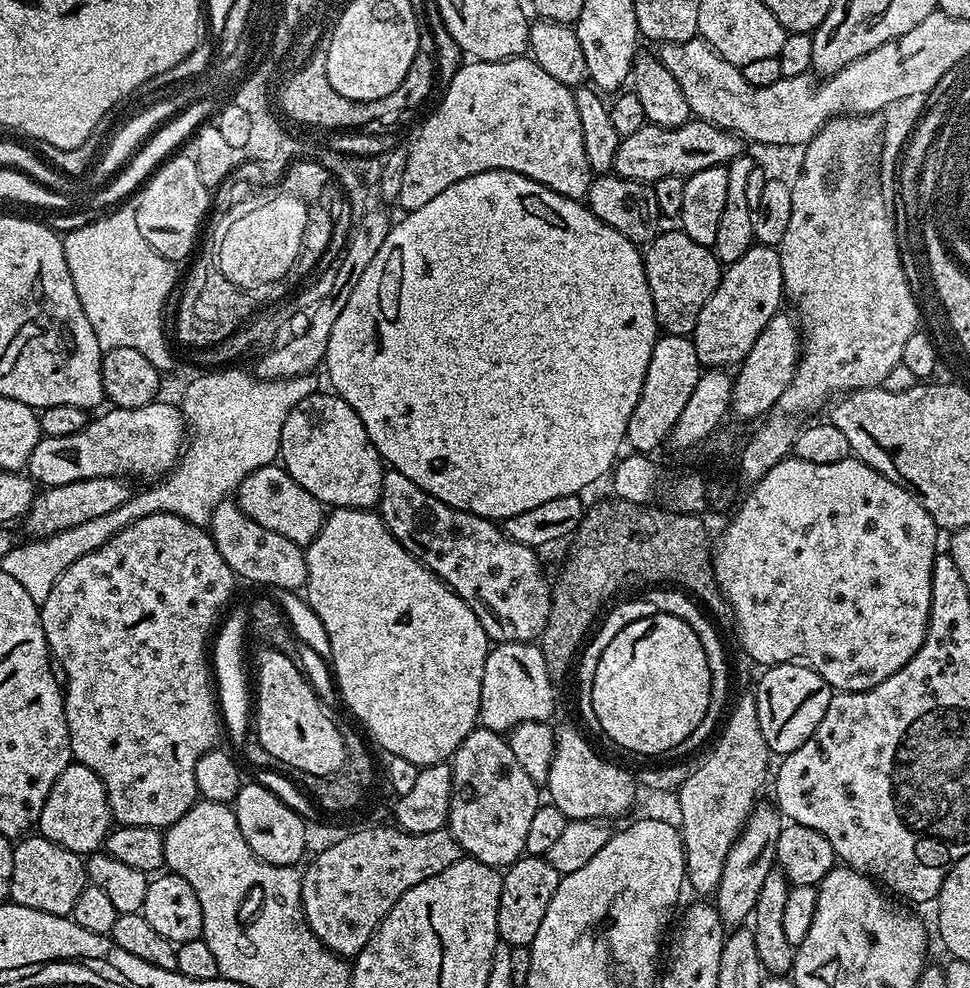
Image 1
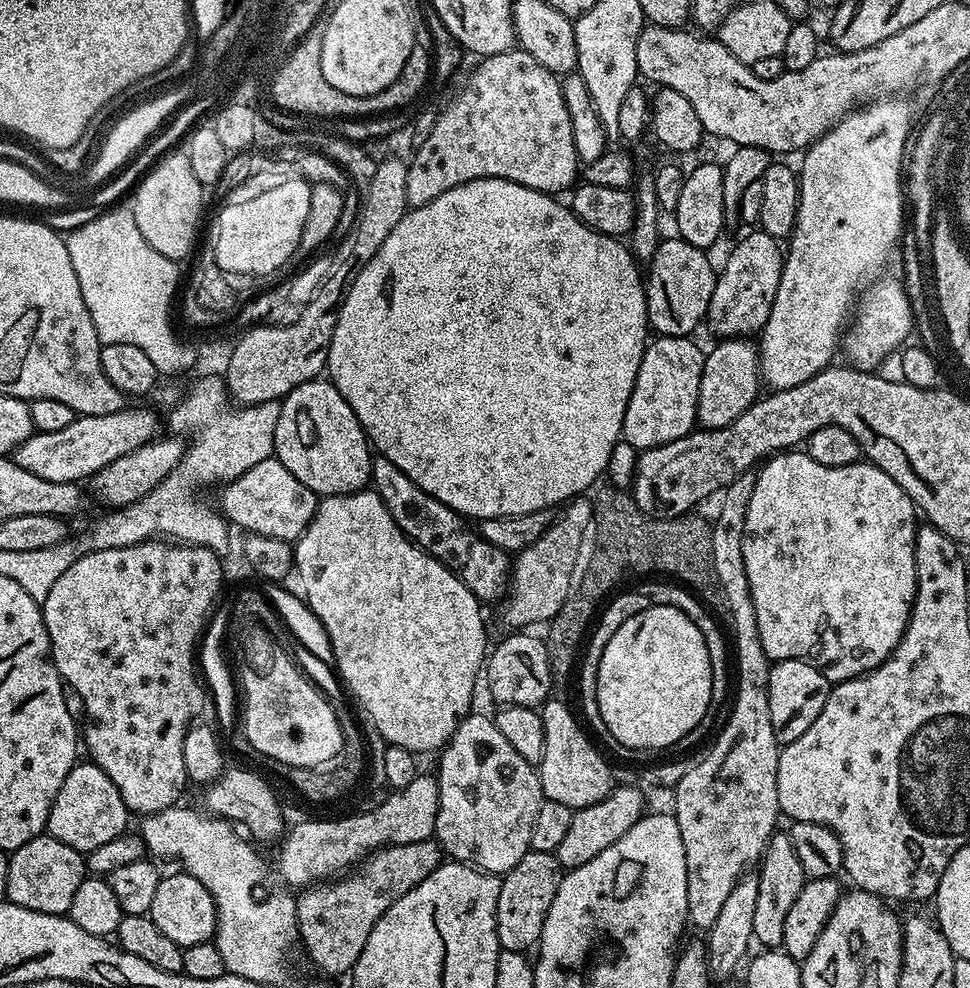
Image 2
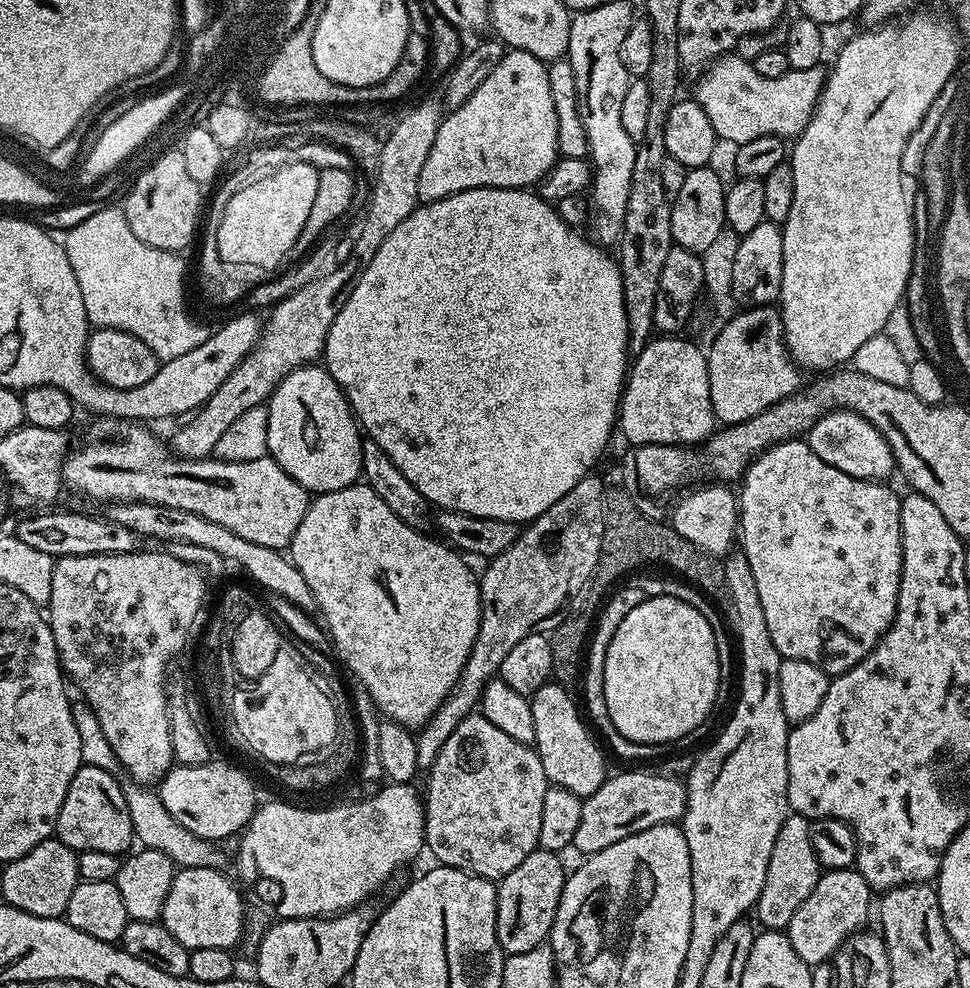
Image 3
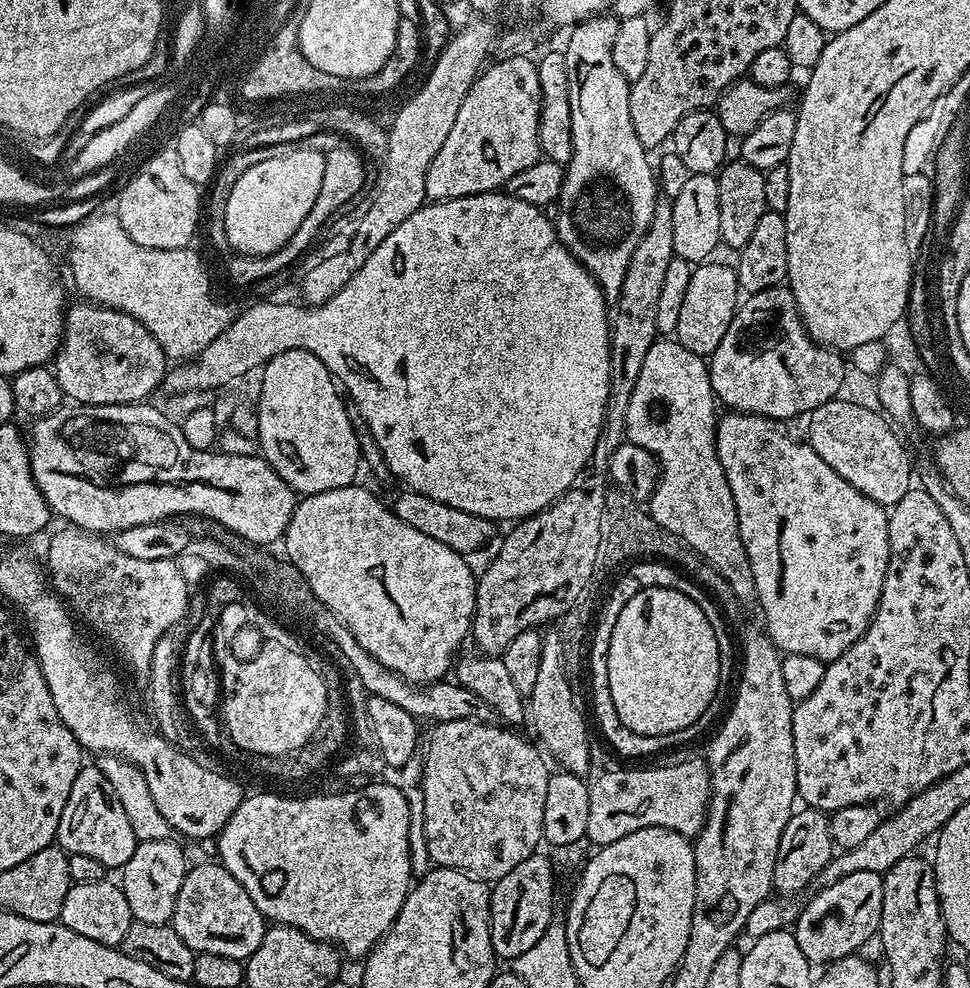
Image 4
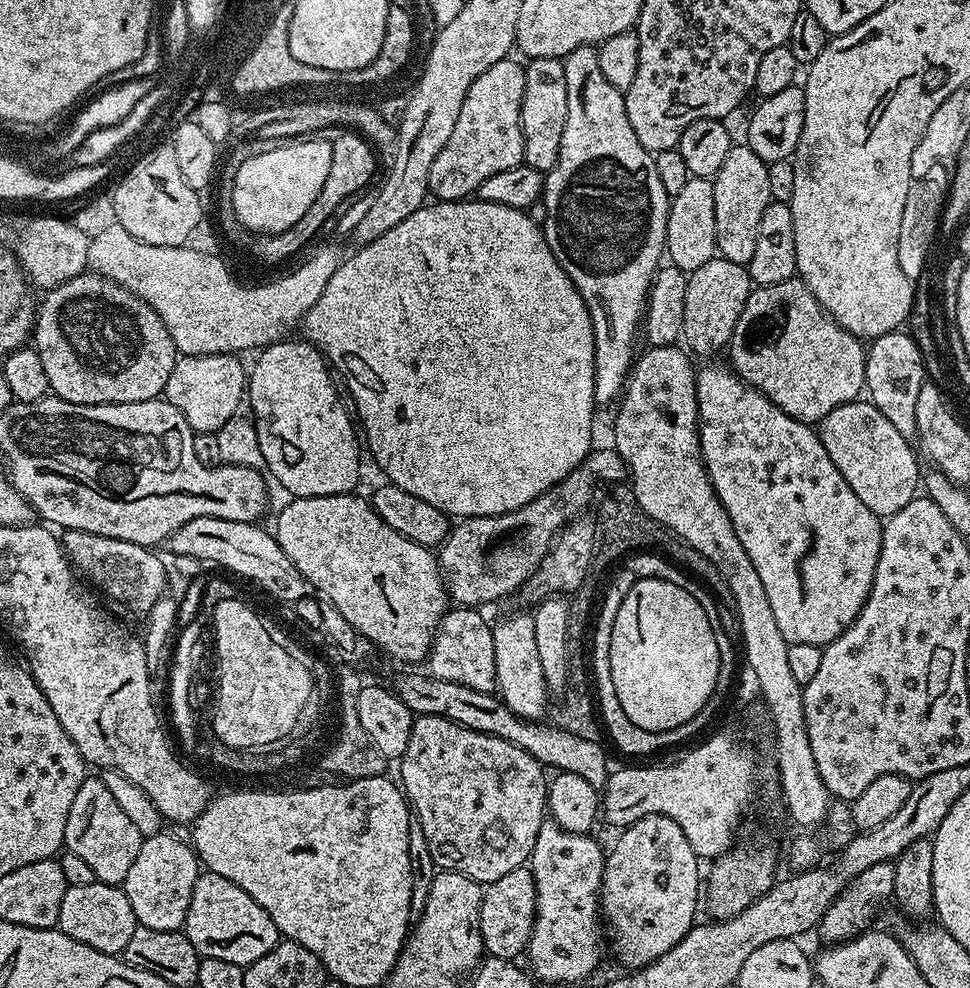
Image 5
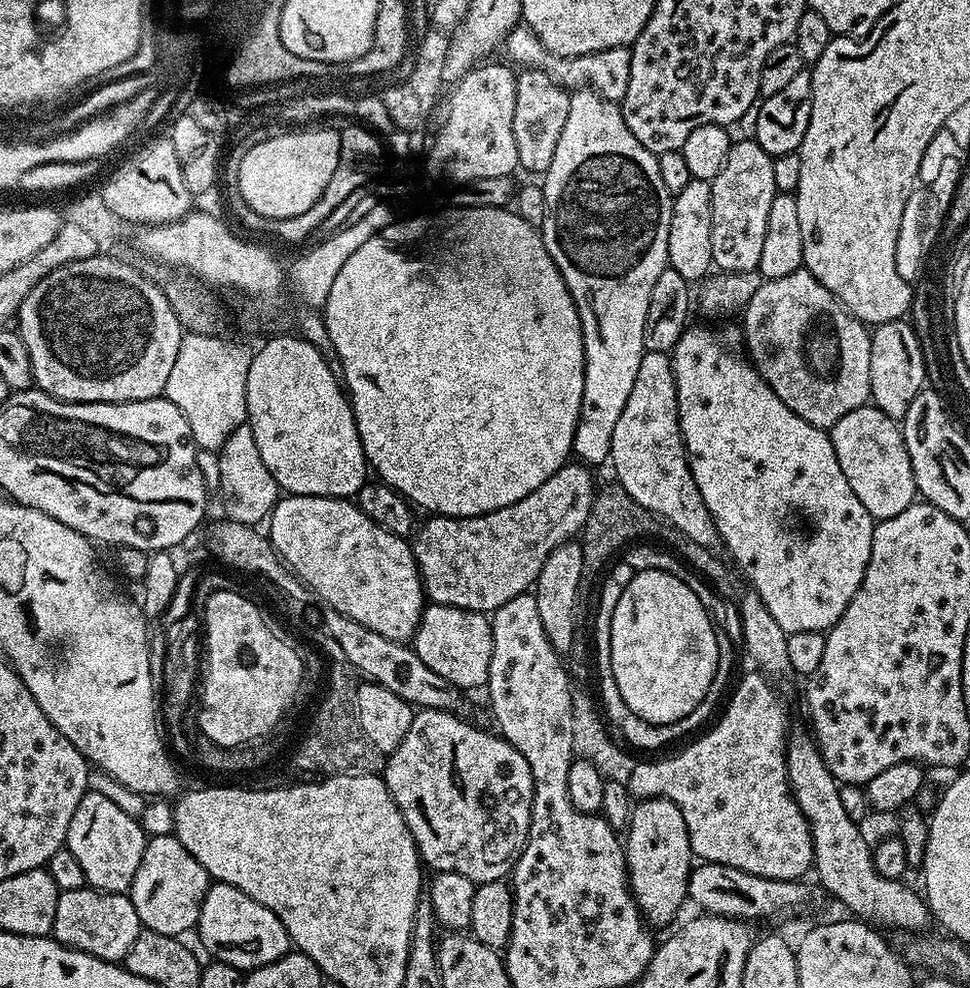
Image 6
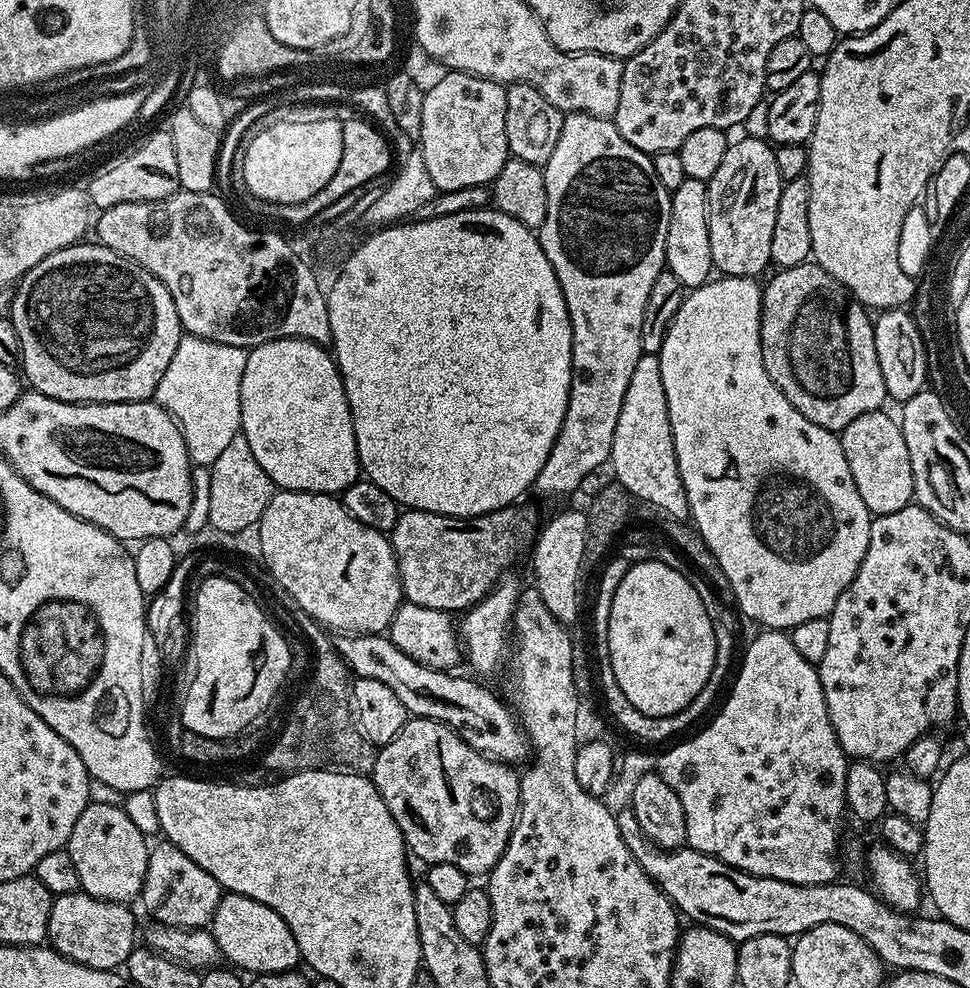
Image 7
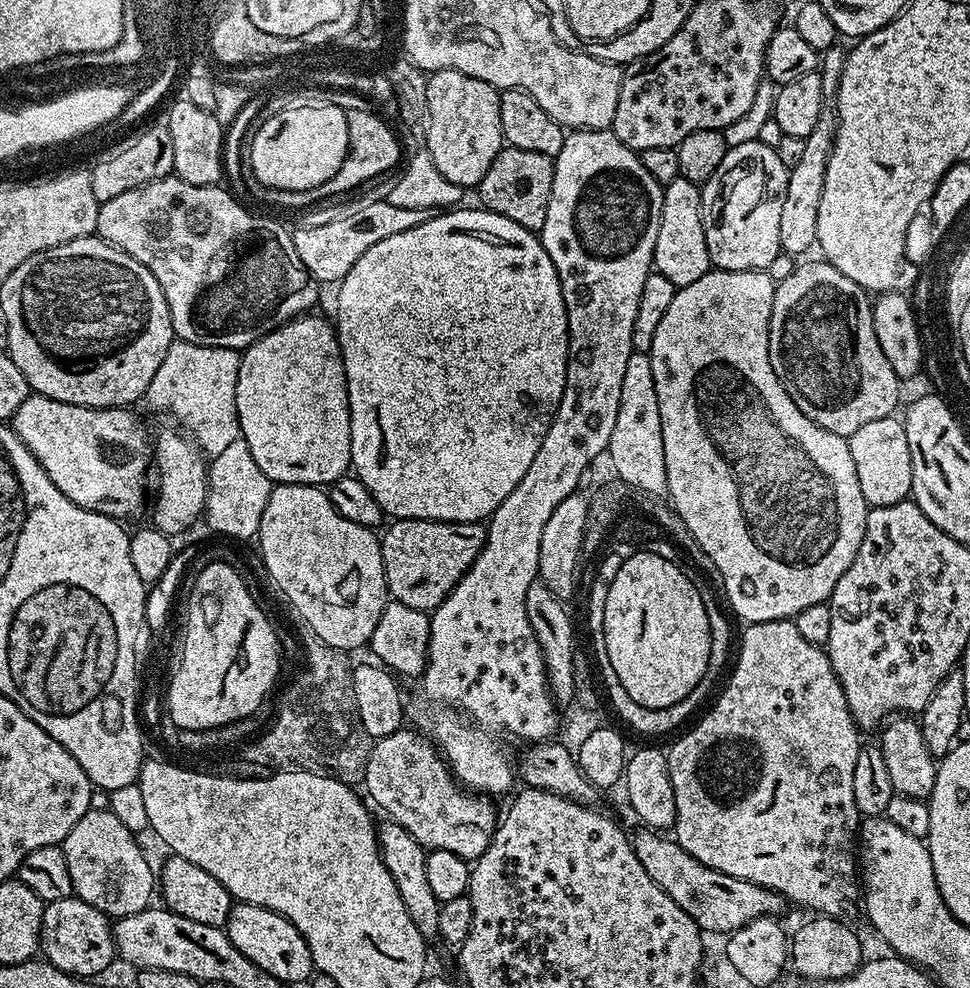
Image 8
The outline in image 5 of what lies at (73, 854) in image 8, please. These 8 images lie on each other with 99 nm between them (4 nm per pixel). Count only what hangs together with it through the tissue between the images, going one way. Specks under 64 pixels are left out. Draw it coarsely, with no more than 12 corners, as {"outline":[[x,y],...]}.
{"outline":[[85,775],[64,848],[123,885],[144,837],[99,775]]}

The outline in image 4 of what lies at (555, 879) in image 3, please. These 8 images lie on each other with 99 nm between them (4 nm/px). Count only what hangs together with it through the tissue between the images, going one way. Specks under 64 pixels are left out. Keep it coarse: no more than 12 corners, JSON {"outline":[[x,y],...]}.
{"outline":[[534,854],[491,885],[490,942],[511,962],[554,922],[556,872]]}

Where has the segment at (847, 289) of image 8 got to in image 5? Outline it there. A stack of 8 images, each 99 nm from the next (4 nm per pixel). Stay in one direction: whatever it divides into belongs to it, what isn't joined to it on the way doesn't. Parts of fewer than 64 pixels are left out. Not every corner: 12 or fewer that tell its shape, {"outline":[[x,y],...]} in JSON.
{"outline":[[793,278],[753,287],[726,347],[815,425],[865,391],[865,345]]}

